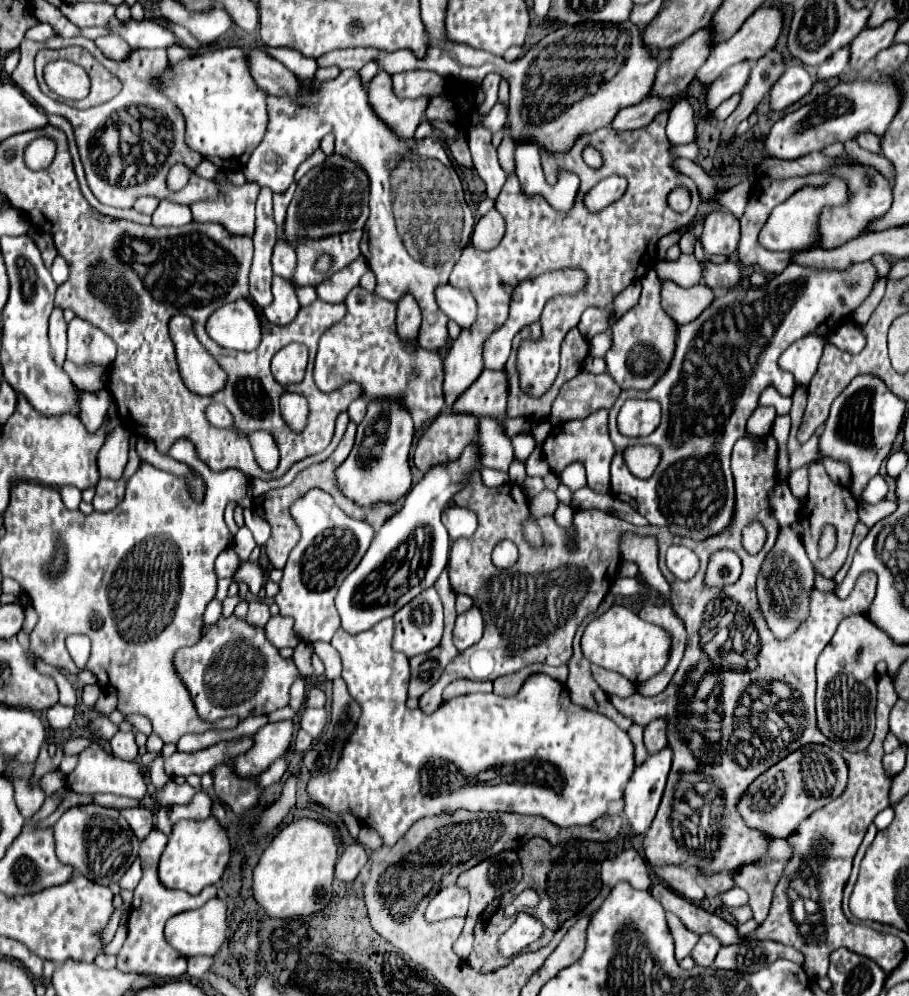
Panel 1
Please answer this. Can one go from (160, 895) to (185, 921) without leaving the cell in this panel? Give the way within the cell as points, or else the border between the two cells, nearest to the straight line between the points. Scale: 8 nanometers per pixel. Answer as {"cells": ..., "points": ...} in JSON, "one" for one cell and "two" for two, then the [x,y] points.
{"cells":"two","points":[[187,959],[166,940],[164,930],[168,920],[180,912],[199,908],[210,898],[221,895]]}

